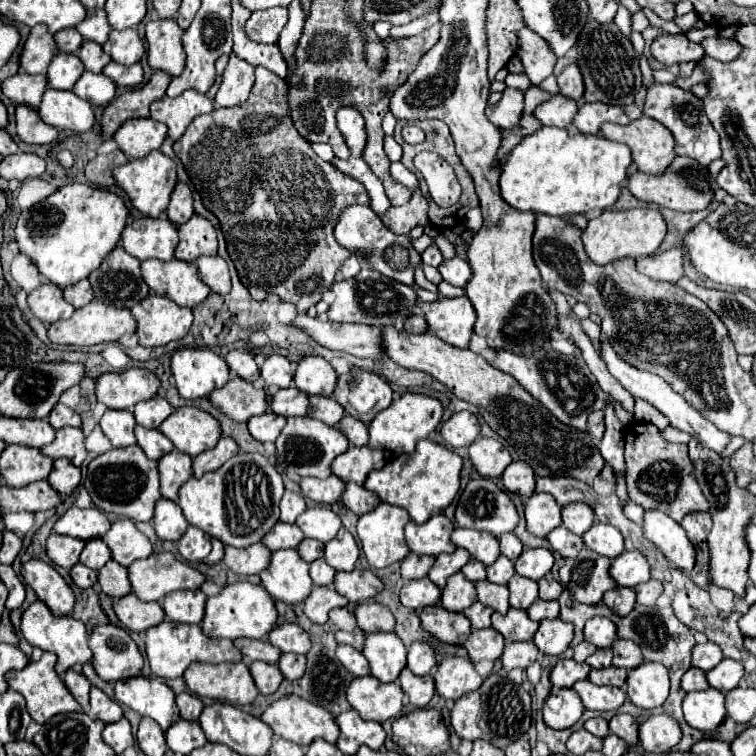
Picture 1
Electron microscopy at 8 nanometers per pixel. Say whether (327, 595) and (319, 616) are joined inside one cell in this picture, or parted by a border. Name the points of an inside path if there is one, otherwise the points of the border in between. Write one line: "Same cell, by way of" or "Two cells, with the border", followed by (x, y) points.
Same cell, by way of (325, 606)

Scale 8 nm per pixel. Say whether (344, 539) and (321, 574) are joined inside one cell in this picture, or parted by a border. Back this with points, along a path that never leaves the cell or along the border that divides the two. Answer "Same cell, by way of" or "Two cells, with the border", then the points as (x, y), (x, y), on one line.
Two cells, with the border (323, 558), (332, 568), (334, 568), (334, 570), (337, 571)

